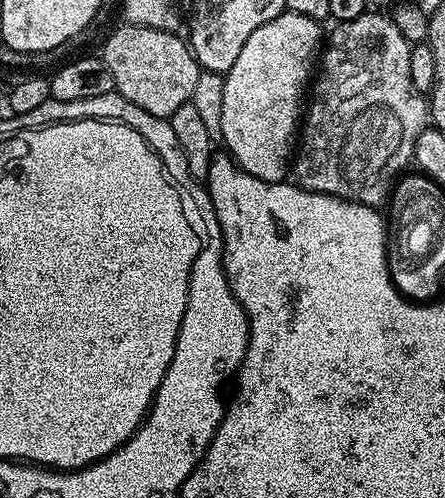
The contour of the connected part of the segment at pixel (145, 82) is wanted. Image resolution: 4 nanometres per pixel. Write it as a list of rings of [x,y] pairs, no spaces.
[[[122,25],[110,32],[107,40],[103,43],[103,52],[101,58],[109,73],[113,73],[115,82],[115,91],[121,97],[133,101],[133,105],[141,105],[145,113],[153,113],[153,117],[170,119],[181,105],[191,101],[193,89],[197,89],[197,77],[200,73],[199,62],[195,60],[195,54],[192,53],[188,40],[179,36],[175,31],[162,31],[152,27],[136,27],[134,25]]]

